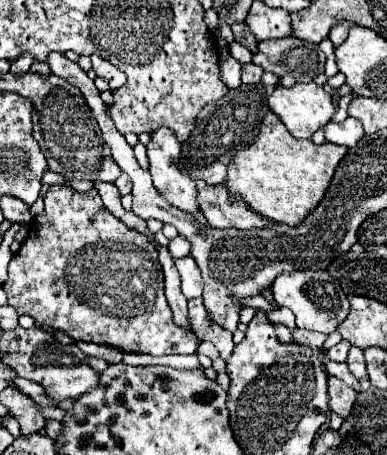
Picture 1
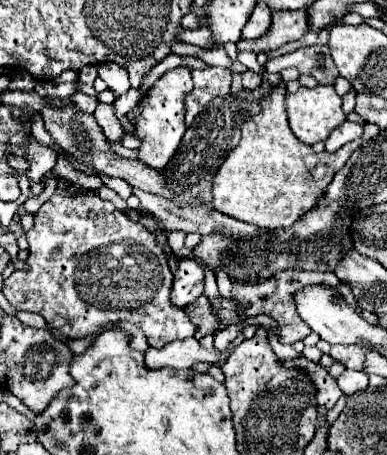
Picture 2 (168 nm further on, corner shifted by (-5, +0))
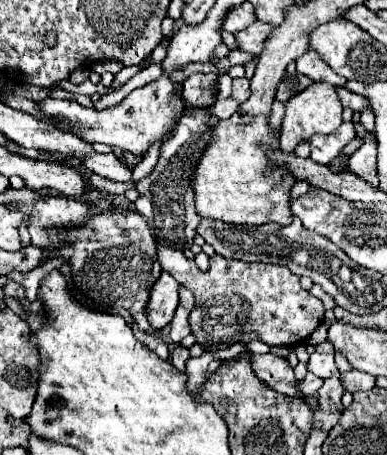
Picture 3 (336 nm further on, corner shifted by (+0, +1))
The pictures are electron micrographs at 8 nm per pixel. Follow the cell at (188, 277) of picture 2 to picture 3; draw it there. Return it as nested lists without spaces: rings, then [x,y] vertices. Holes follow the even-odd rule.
[[[161,273],[159,281],[155,281],[147,301],[147,321],[155,331],[171,323],[175,305],[179,303],[179,287],[181,285],[169,273]]]

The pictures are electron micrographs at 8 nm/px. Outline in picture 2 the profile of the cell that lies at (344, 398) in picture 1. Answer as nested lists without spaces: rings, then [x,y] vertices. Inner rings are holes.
[[[304,356],[302,358],[294,358],[284,362],[284,366],[296,366],[296,368],[304,368],[308,370],[308,374],[314,378],[316,382],[316,390],[318,390],[318,404],[324,406],[326,410],[334,408],[336,402],[344,396],[344,392],[338,386],[338,378],[334,378],[328,370],[324,370],[322,364],[310,362]]]

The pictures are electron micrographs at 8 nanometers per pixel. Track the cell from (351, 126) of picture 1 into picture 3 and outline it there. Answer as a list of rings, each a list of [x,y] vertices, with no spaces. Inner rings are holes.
[[[343,123],[335,133],[331,135],[315,135],[309,139],[311,143],[311,155],[309,159],[313,159],[315,163],[321,163],[321,165],[327,165],[329,161],[333,161],[343,145],[347,145],[347,141],[351,141],[351,137],[355,137],[355,127],[353,123]]]

